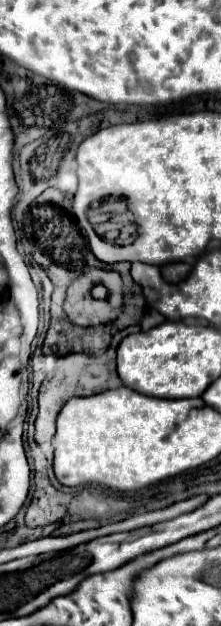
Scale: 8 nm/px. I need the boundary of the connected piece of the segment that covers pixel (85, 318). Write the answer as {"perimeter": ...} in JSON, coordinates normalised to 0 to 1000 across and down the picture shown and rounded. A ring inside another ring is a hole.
{"perimeter":[[[416,427],[380,433],[308,458],[308,471],[290,481],[290,500],[308,503],[308,510],[371,522],[498,516],[534,506],[543,494],[552,494],[552,446],[516,430]],[[443,452],[462,452],[489,462],[480,478],[425,478],[407,471],[416,458]]]}

